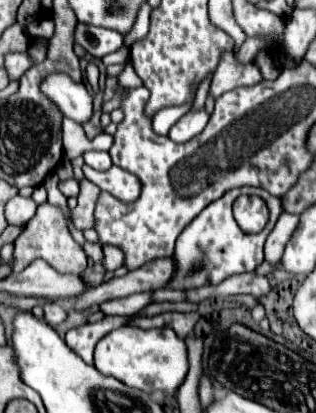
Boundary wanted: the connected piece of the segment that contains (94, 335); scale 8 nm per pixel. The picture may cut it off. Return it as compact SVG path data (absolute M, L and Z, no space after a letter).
M107 316L105 320L101 322L95 322L95 324L85 324L85 326L79 326L79 328L73 328L67 332L65 336L65 342L67 346L79 354L87 364L93 364L93 352L95 352L95 346L97 342L109 334L111 330L119 328L119 326L125 326L125 316L123 318L113 318L113 316Z

